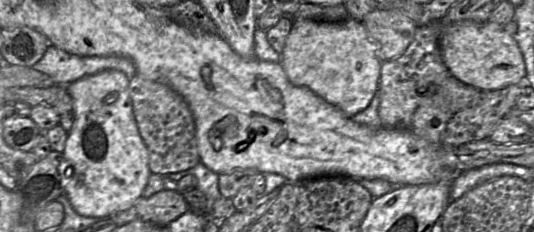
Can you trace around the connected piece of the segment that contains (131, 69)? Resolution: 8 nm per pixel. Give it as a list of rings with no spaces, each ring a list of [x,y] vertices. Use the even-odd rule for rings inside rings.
[[[49,44],[43,57],[33,66],[47,74],[56,85],[68,86],[78,79],[104,70],[119,70],[131,80],[137,73],[134,63],[124,56],[78,56]]]

